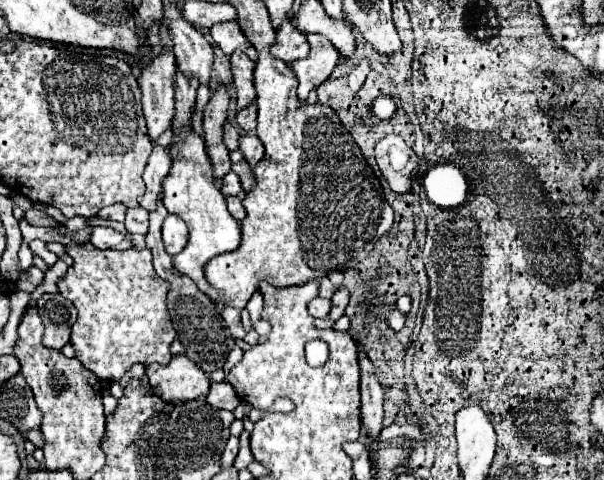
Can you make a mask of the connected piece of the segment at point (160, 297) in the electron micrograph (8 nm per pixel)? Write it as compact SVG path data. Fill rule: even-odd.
M24 219L20 221L22 244L18 252L20 269L28 269L33 258L25 256L27 243L34 239L64 243L74 265L66 275L58 279L60 293L70 299L78 309L78 319L72 325L70 343L76 349L76 359L102 379L118 381L134 363L160 363L166 365L172 359L170 343L176 337L172 321L166 311L168 281L160 279L152 267L150 249L126 249L126 251L100 251L92 243L76 243L60 235L50 227L32 227ZM84 291L86 295L80 295ZM106 329L112 335L106 335Z

